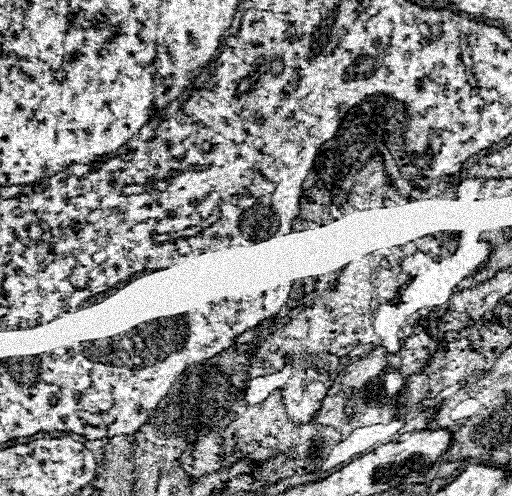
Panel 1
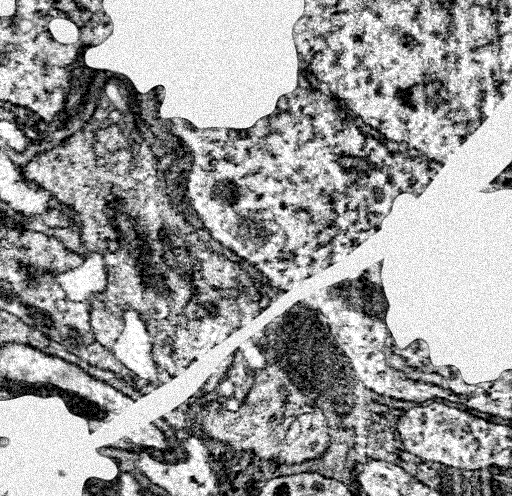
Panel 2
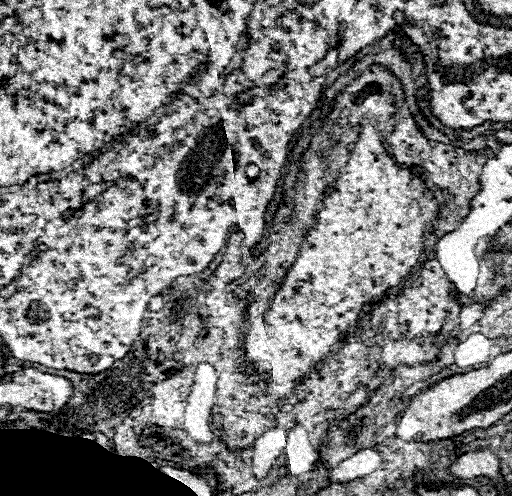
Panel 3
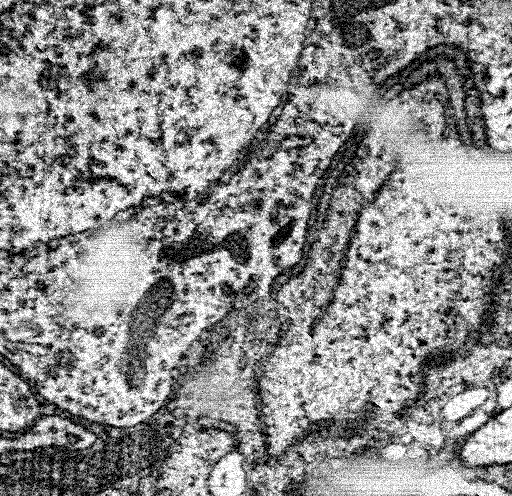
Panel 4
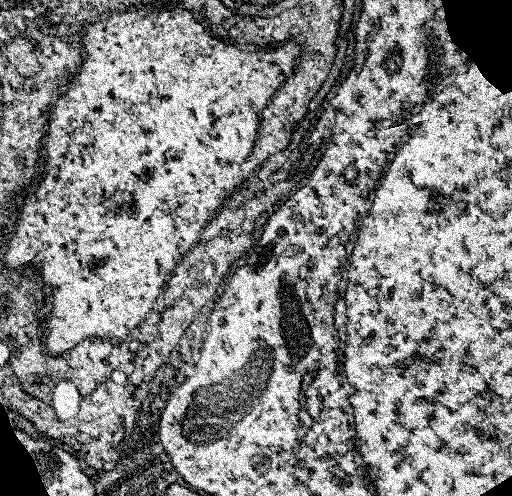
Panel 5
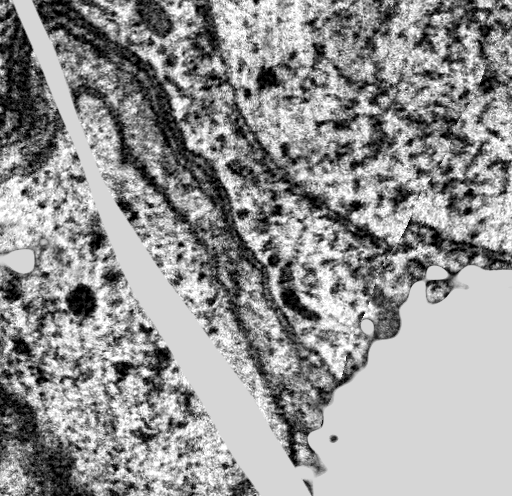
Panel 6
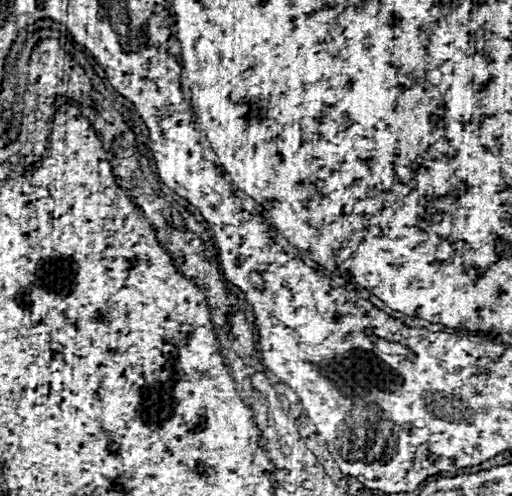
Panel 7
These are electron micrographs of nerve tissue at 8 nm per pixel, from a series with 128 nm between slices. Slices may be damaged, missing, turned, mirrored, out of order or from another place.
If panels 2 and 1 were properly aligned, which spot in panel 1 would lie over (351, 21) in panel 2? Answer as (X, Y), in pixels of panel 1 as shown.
(139, 65)

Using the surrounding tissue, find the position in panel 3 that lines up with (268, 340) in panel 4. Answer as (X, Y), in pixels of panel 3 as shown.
(240, 295)

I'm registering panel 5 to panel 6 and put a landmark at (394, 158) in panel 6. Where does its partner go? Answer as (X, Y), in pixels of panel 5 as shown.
(410, 308)

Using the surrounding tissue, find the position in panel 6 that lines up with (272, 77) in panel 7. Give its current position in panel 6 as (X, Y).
(282, 42)

